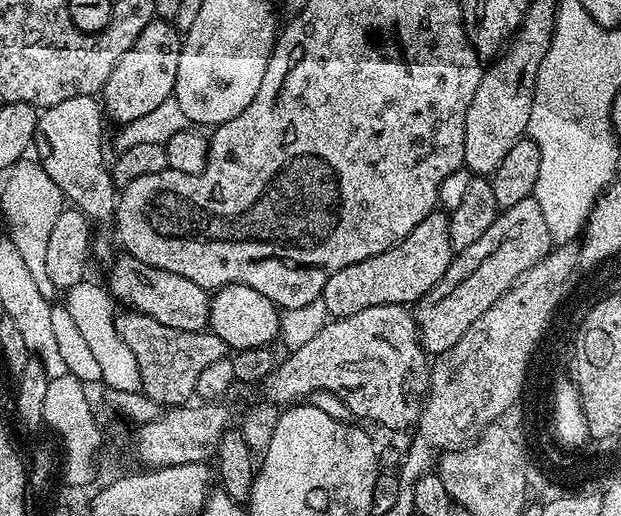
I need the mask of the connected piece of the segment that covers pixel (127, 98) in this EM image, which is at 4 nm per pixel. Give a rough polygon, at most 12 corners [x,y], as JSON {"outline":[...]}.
{"outline":[[142,28],[102,91],[103,113],[133,122],[173,97],[181,31]]}

